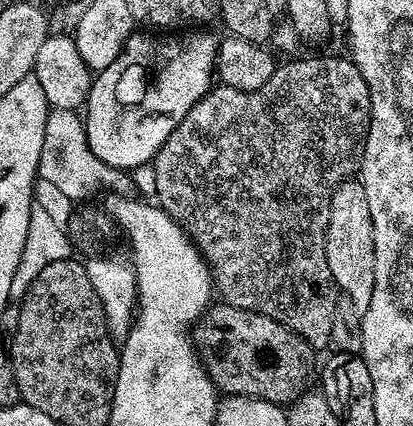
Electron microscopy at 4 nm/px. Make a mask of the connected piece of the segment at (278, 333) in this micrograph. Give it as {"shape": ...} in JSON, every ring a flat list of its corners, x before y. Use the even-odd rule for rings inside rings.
{"shape":[[225,302,206,309,193,329,192,339,215,385,231,396,251,396,289,406,307,391,306,383,316,372,316,350,307,340,264,314]]}

